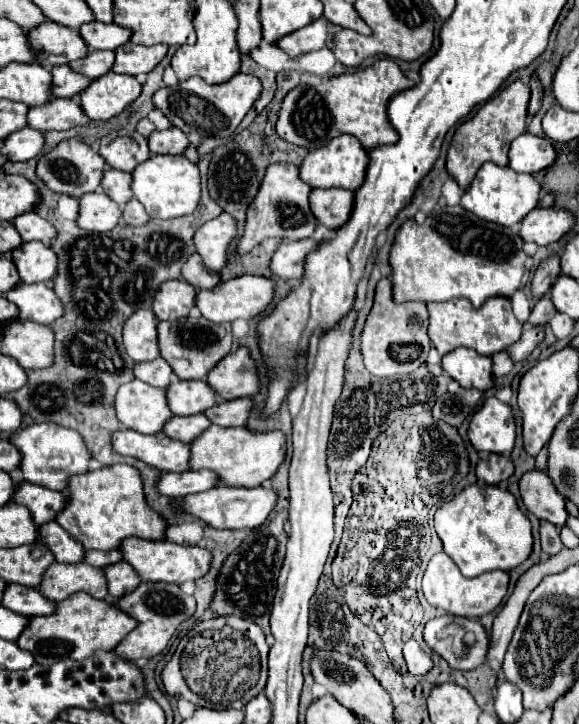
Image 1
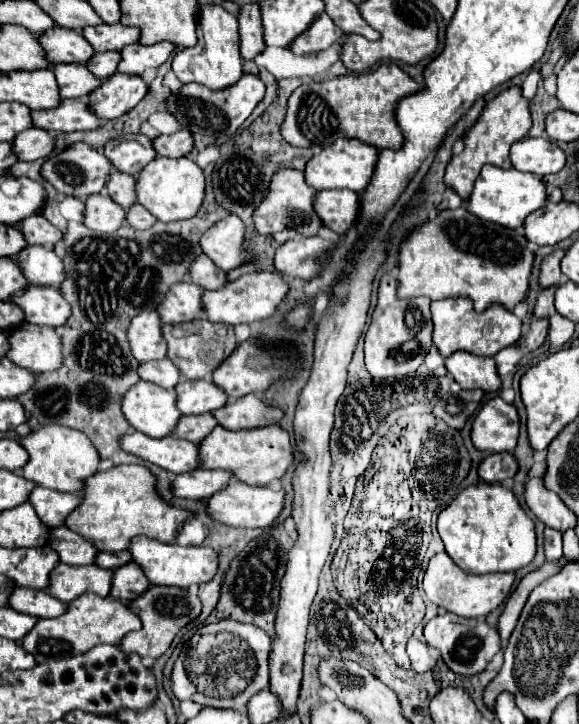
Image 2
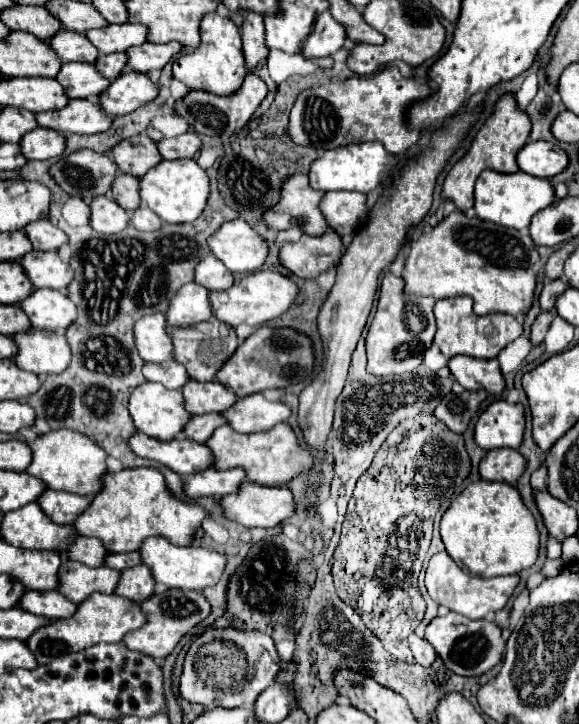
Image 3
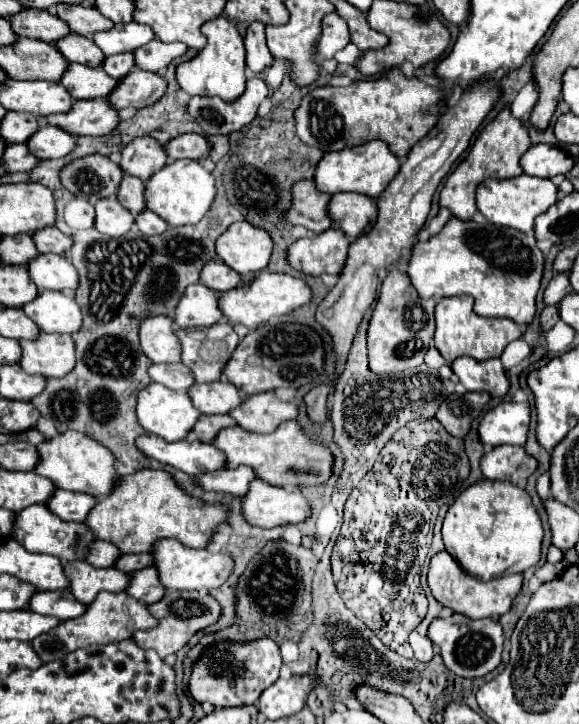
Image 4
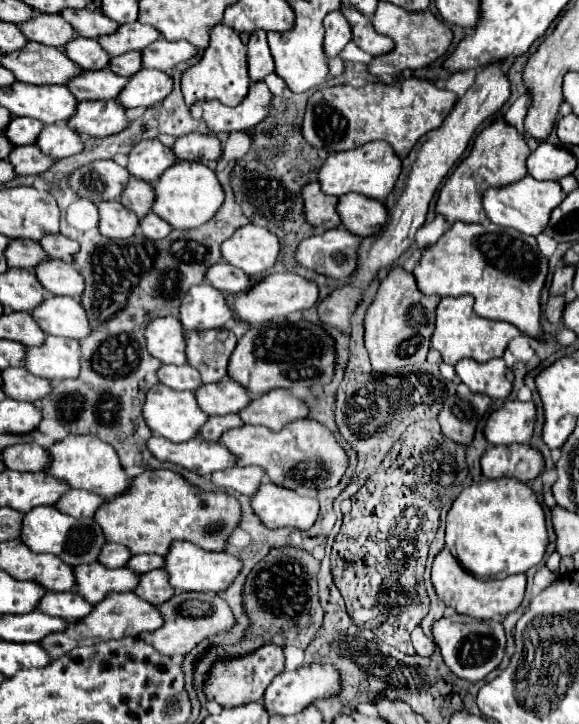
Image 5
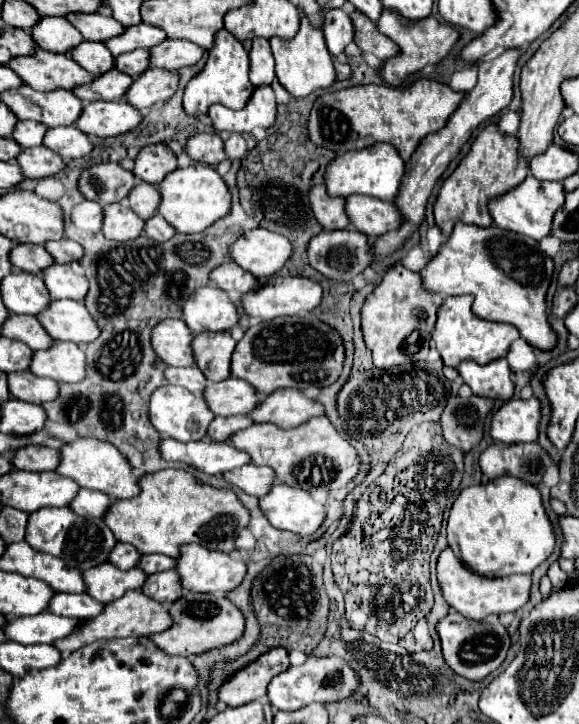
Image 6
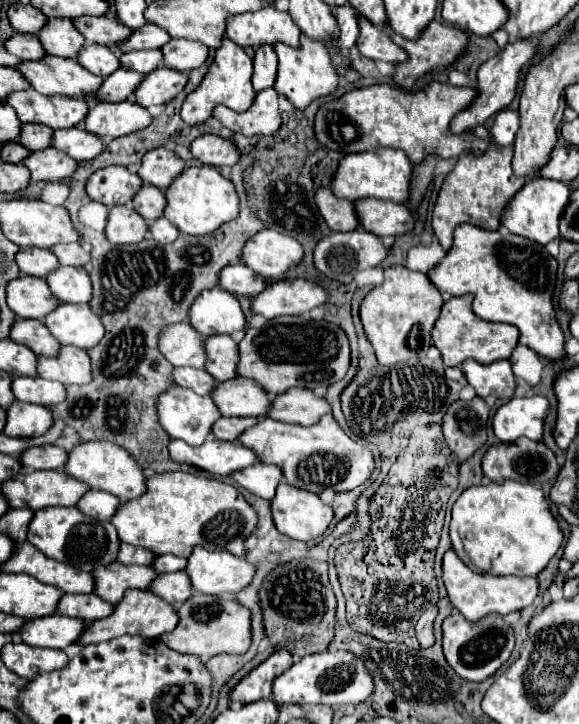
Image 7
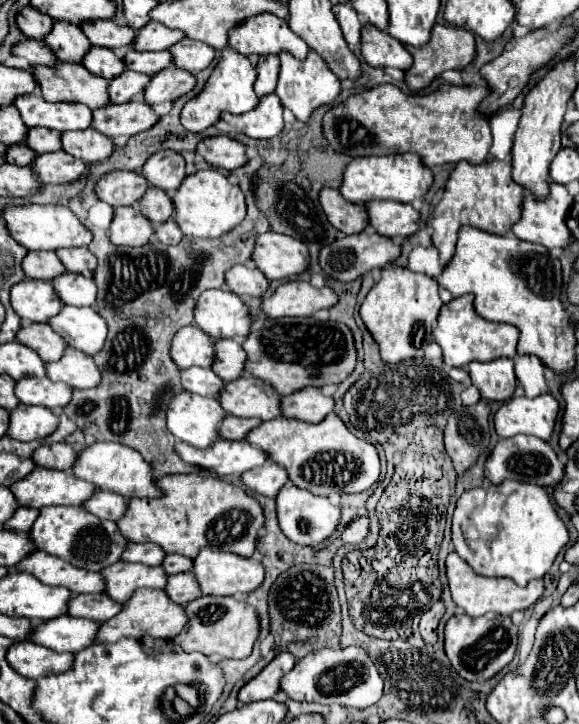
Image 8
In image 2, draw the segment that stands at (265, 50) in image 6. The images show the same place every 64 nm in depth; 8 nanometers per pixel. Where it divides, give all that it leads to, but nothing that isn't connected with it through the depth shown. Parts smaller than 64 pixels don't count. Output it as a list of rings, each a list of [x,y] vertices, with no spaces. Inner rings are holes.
[[[256,4],[242,6],[238,22],[240,22],[240,52],[242,52],[242,58],[254,60],[258,54],[264,52],[260,6],[256,6]]]

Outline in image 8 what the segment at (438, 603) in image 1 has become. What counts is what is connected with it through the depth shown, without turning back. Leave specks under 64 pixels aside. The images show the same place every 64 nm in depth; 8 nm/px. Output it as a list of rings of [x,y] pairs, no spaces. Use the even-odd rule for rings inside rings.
[[[450,552],[446,558],[446,576],[448,576],[450,592],[456,606],[464,608],[468,616],[484,616],[488,612],[510,616],[516,610],[530,608],[544,594],[544,580],[532,580],[526,588],[520,588],[514,584],[514,580],[508,580],[508,578],[484,578],[484,576],[478,576],[456,552]]]

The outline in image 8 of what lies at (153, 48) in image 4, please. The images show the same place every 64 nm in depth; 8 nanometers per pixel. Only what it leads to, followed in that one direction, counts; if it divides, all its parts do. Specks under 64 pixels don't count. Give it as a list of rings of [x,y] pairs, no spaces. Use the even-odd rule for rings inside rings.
[[[184,38],[182,42],[174,44],[170,52],[174,54],[174,64],[178,68],[184,68],[194,74],[208,68],[216,56],[216,50],[212,46],[198,40],[190,40],[190,38]]]

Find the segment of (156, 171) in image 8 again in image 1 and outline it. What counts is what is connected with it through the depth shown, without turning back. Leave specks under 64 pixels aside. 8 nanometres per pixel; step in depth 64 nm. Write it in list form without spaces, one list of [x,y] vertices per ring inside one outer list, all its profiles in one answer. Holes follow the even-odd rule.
[[[141,134],[131,135],[129,138],[114,138],[114,140],[106,141],[101,139],[100,156],[106,160],[108,166],[116,168],[116,170],[124,170],[124,172],[132,172],[132,168],[136,168],[136,164],[146,161],[150,156],[148,142]]]

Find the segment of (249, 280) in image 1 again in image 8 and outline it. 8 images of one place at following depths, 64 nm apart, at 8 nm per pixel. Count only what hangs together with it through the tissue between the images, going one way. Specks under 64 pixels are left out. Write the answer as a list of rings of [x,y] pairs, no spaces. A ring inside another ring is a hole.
[[[294,280],[276,288],[274,294],[262,298],[262,310],[270,318],[282,316],[312,316],[318,310],[330,310],[338,304],[338,294],[324,286],[314,288],[310,282]]]

